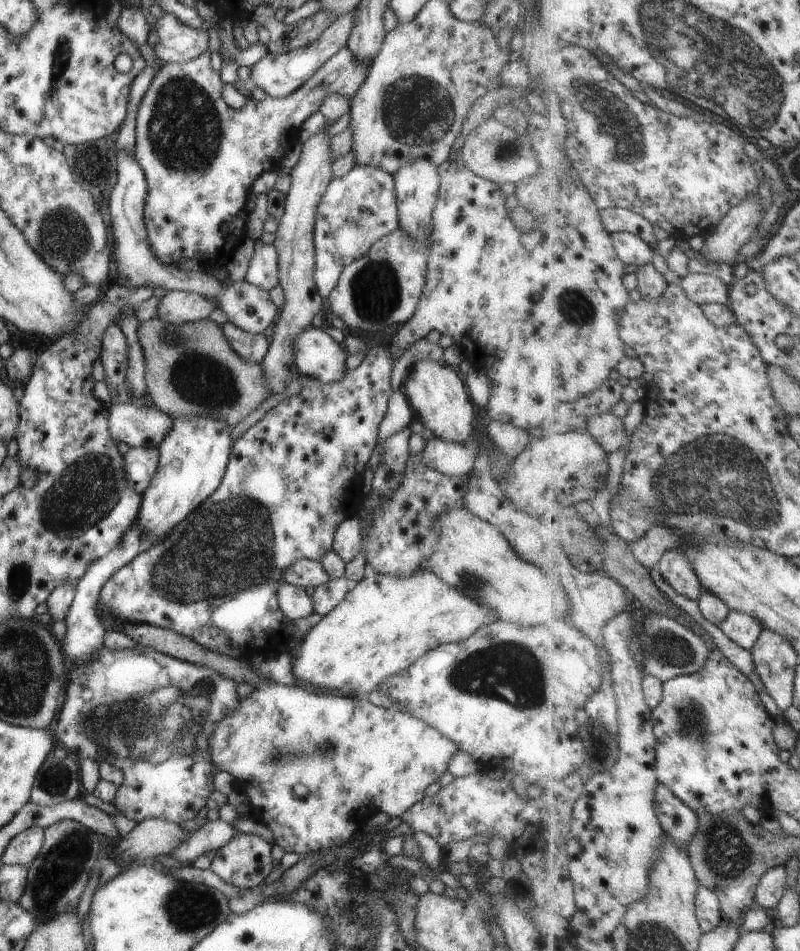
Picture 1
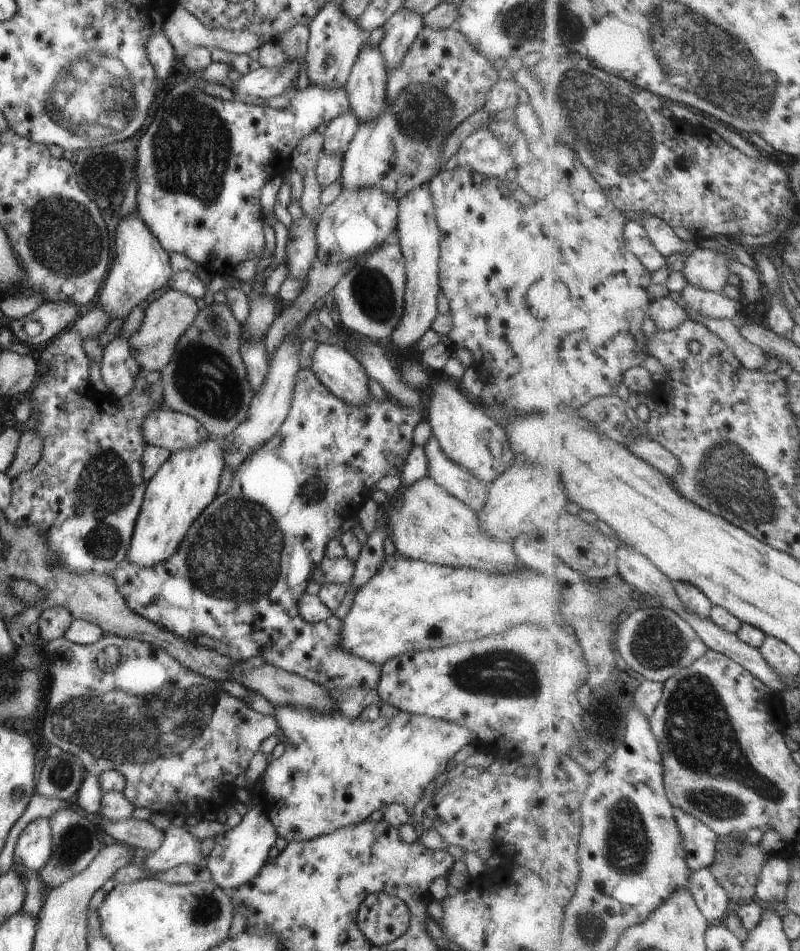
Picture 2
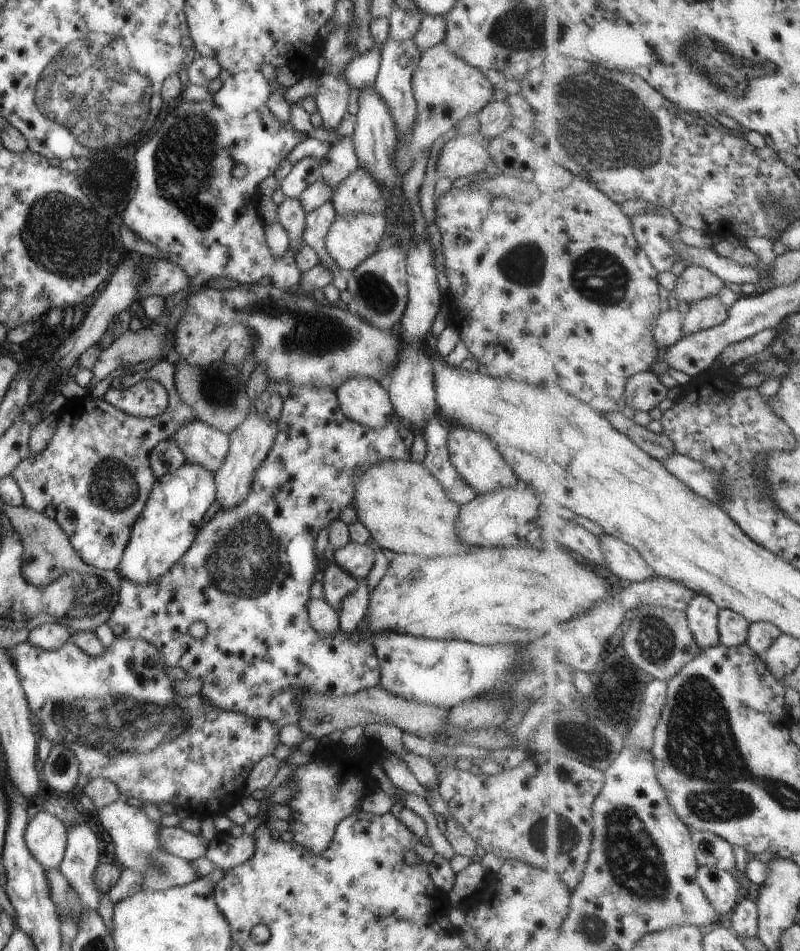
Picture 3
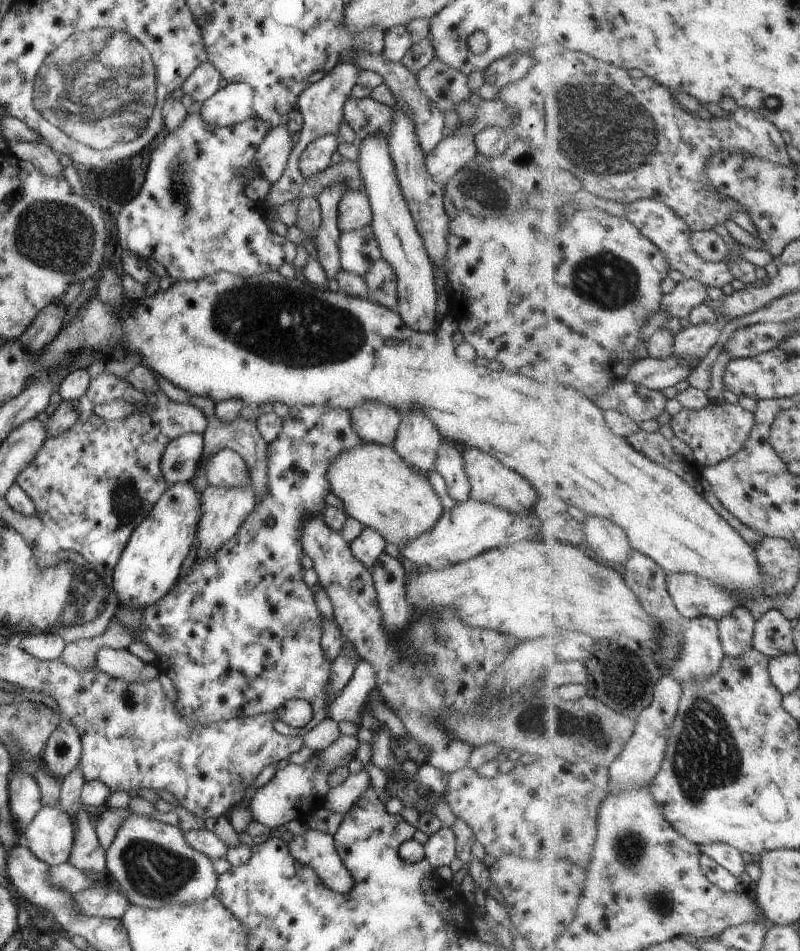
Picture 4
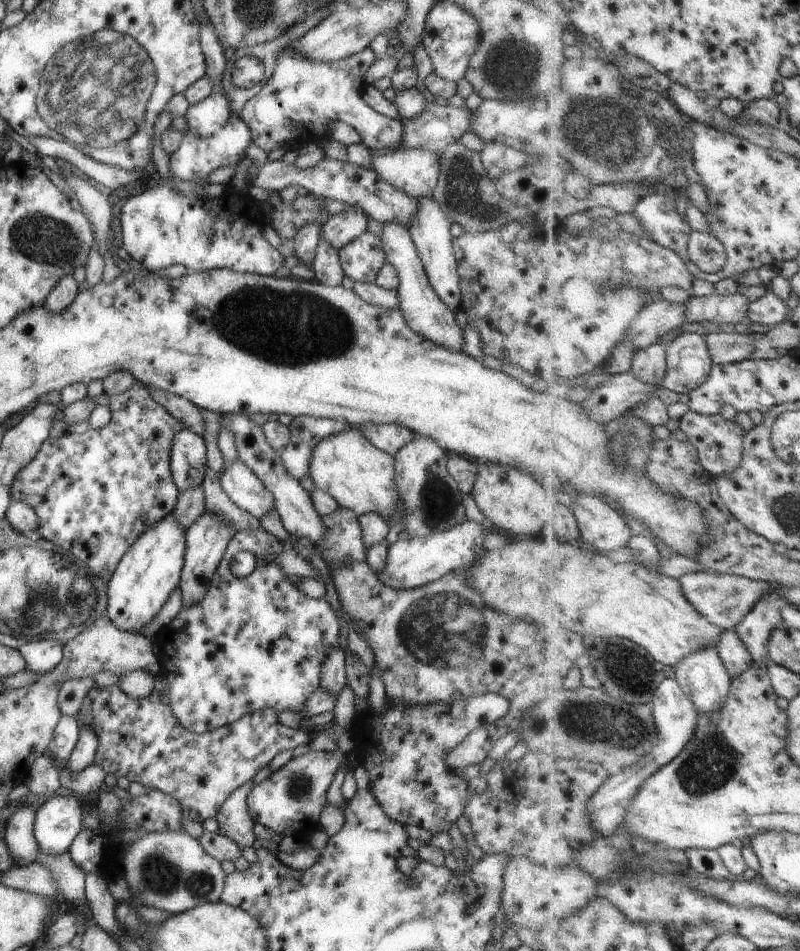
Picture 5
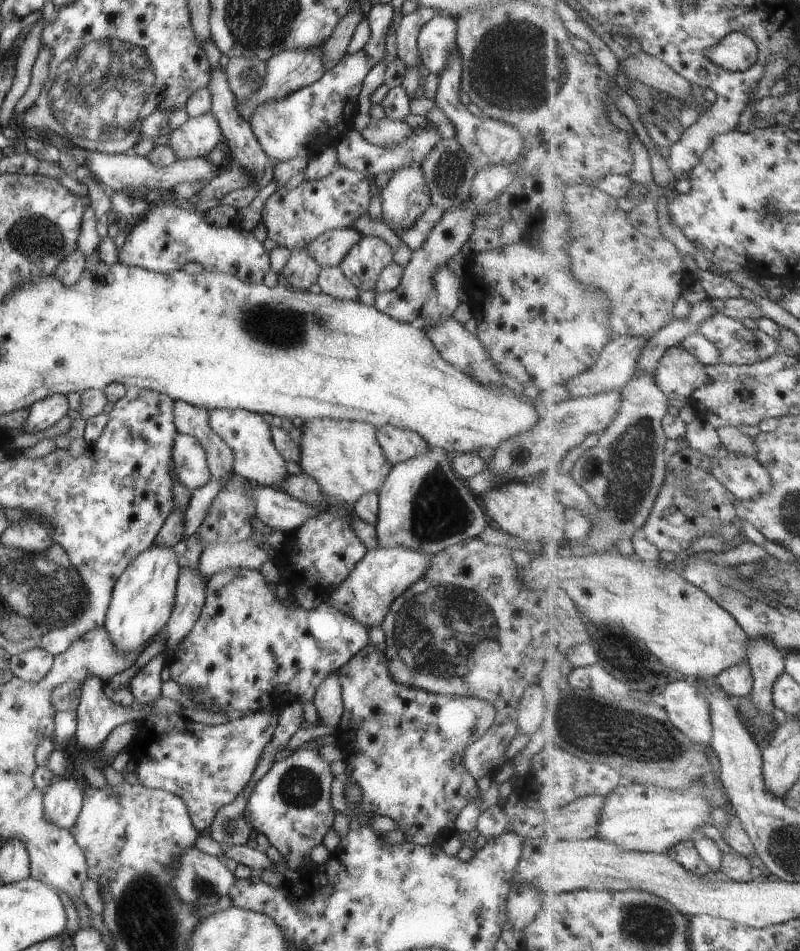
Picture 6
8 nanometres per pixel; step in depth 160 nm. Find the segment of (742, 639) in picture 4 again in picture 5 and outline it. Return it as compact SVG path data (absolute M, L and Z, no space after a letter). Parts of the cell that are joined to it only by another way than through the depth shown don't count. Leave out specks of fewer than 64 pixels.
M736 630L724 632L724 636L721 637L717 651L731 679L740 677L754 664L752 654L747 650L745 643L739 638Z

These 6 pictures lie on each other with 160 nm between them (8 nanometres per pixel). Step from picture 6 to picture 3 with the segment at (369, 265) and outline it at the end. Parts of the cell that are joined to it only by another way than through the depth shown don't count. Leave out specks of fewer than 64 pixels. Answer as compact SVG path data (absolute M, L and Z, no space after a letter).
M384 214L335 215L325 235L329 256L344 274L377 251L386 230Z

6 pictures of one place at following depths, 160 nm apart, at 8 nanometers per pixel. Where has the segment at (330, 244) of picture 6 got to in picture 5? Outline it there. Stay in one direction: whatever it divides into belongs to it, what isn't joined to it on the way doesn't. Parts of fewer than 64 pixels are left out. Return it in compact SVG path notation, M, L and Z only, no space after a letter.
M349 206L344 211L328 216L326 222L321 225L320 236L335 250L339 250L355 236L366 231L367 216L357 206Z

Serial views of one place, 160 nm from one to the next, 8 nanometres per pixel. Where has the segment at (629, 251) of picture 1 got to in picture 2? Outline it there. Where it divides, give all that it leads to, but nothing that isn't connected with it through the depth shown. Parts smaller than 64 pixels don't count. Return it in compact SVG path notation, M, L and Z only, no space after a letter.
M628 221L624 233L629 250L632 250L633 254L636 254L651 272L657 272L667 266L665 255L657 250L641 223Z

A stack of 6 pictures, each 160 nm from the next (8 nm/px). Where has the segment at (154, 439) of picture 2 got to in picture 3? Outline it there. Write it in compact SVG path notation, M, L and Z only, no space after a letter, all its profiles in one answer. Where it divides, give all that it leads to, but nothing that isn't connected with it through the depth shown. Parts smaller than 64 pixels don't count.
M191 420L170 435L187 463L213 473L227 456L228 435L201 421Z

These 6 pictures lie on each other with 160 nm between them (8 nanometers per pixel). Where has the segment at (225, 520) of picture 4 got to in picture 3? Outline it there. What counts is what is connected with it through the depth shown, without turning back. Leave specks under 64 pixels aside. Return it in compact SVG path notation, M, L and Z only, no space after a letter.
M252 409L228 435L229 448L221 466L214 472L216 502L221 509L232 509L243 502L253 482L253 475L263 462L276 431L276 421L255 413Z

